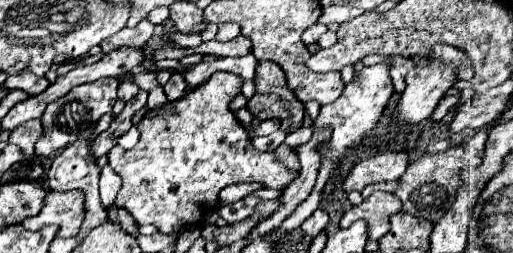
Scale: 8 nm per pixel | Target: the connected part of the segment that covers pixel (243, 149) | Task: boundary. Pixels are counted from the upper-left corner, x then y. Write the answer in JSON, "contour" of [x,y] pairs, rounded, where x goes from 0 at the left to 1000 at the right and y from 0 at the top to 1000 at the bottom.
{"contour":[[[421,285],[366,379],[324,403],[304,451],[285,451],[269,490],[273,553],[257,593],[226,569],[211,601],[211,648],[242,711],[226,814],[246,822],[269,885],[296,885],[316,925],[351,925],[370,893],[394,893],[425,830],[429,751],[448,727],[511,719],[554,751],[577,704],[534,601],[499,593],[456,466],[448,403],[468,372],[464,308],[448,285]]]}

